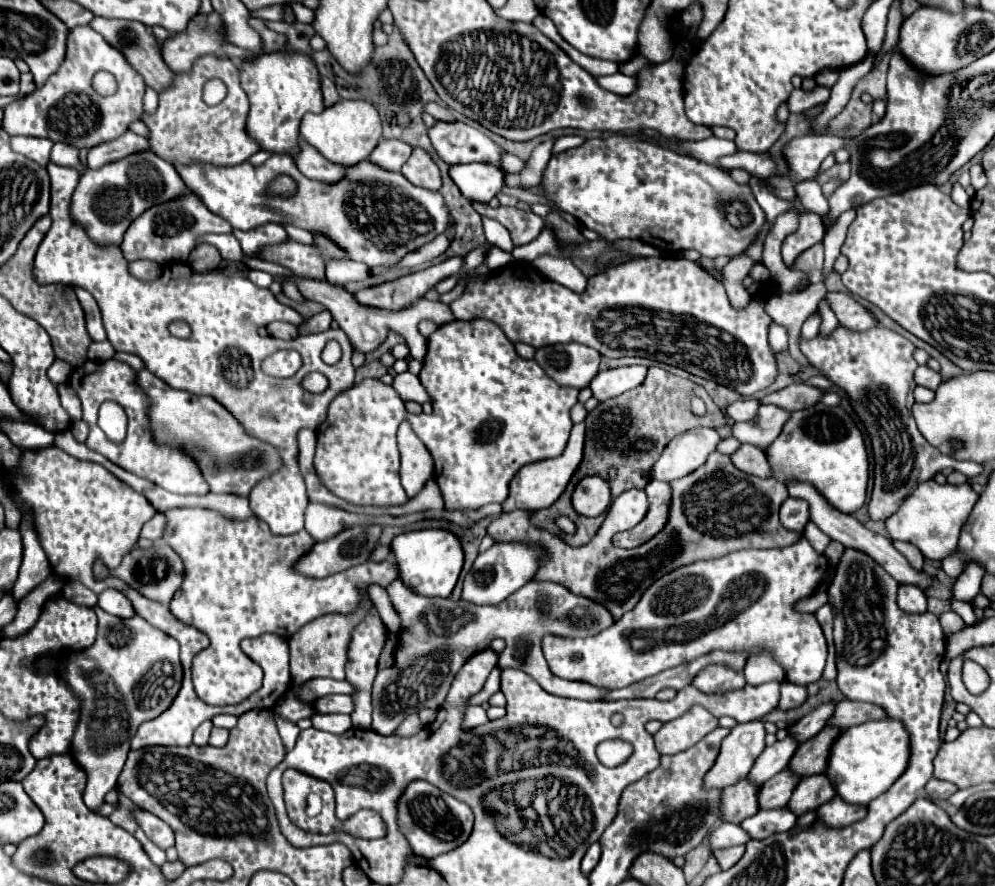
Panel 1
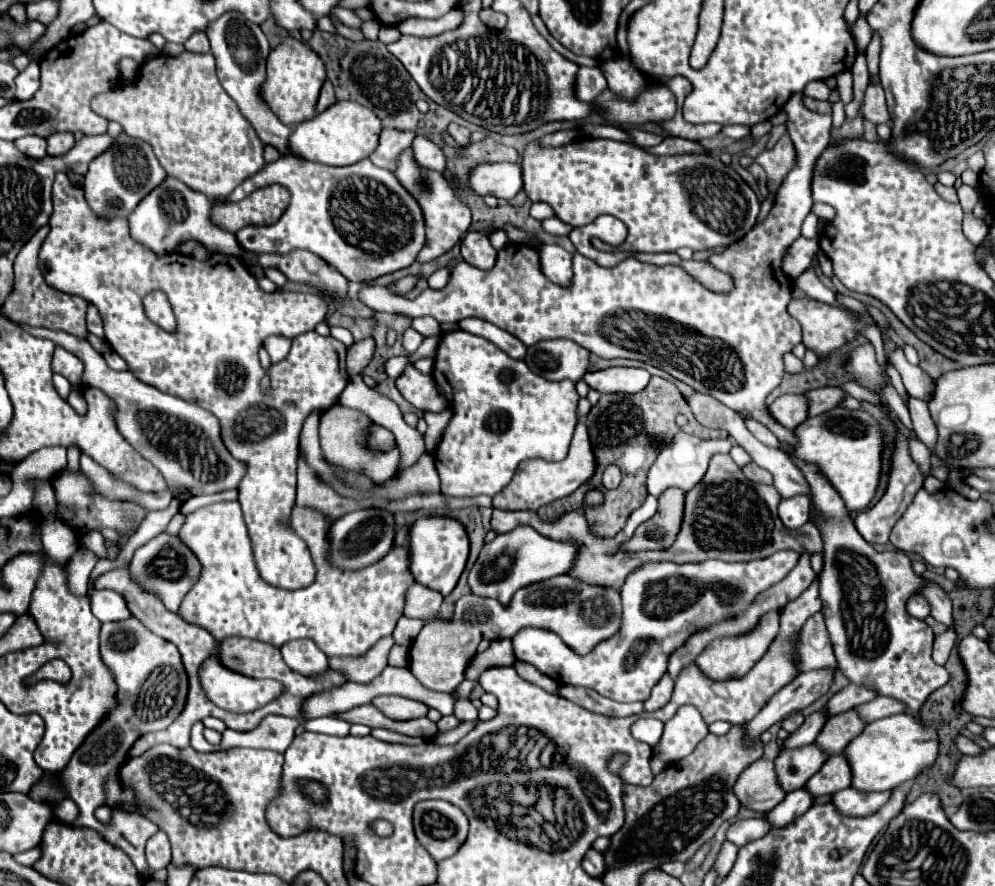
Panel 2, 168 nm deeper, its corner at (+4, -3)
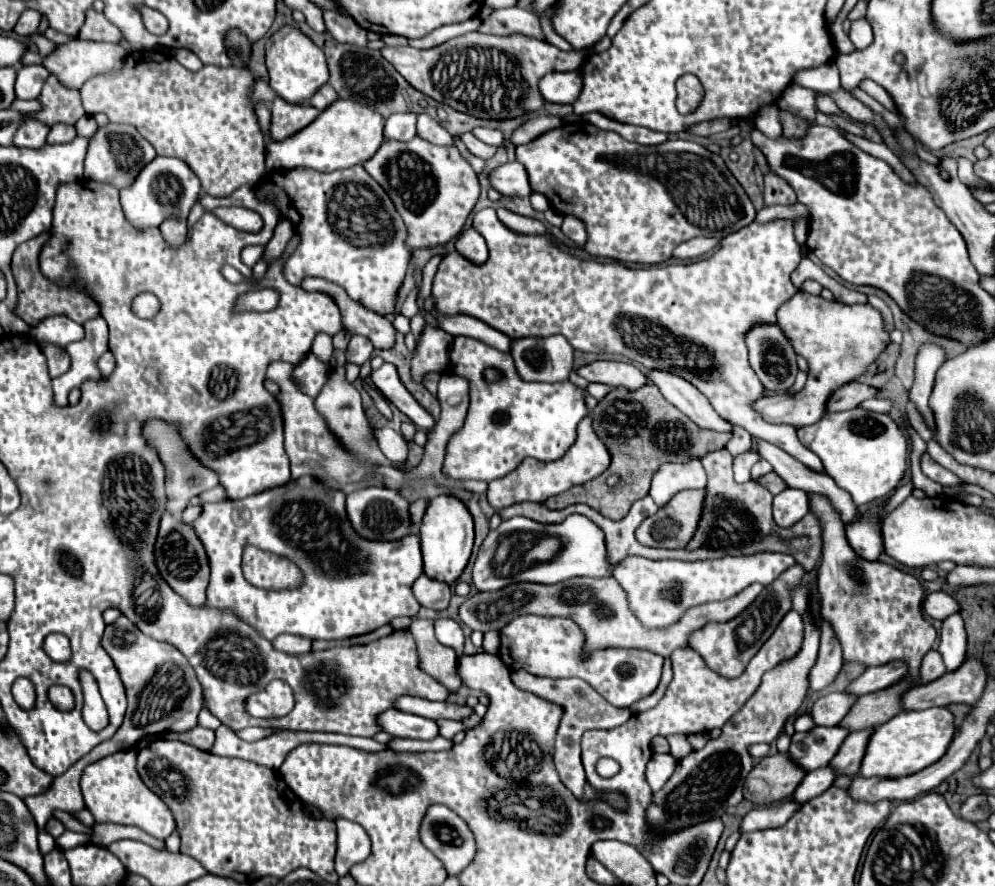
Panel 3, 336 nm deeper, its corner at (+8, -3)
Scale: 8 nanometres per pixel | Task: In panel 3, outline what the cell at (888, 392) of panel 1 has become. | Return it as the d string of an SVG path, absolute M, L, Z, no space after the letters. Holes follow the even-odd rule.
M879 502L877 506L861 512L853 522L847 524L847 538L853 550L861 554L861 558L877 560L883 550L883 534L881 524L885 518L885 502Z

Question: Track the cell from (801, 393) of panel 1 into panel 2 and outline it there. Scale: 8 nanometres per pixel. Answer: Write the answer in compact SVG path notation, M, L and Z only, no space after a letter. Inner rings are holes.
M817 388L817 390L807 392L811 416L817 416L821 412L837 408L845 396L847 394L841 388Z

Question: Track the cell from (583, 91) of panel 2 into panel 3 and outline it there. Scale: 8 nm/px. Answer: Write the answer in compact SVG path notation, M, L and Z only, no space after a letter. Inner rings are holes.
M581 70L571 72L553 72L541 78L541 94L547 102L555 104L573 104L583 90Z

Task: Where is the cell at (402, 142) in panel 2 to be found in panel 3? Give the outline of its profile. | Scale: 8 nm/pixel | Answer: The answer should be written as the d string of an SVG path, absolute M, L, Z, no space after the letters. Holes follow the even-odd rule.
M393 114L385 120L385 140L407 142L415 136L415 114Z

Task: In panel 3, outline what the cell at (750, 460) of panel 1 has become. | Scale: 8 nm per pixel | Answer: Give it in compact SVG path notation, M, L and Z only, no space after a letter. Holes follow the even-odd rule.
M769 472L769 474L761 476L761 478L757 478L757 482L759 482L763 488L767 488L773 496L779 494L781 490L785 490L785 482L781 482L781 478L777 478L775 472Z

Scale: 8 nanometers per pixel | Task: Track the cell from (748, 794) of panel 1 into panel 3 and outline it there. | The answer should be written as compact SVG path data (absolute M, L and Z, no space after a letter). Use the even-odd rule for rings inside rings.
M787 754L765 756L749 772L743 788L743 796L751 802L757 802L757 800L763 800L763 794L765 794L765 804L767 804L767 798L771 804L775 804L775 802L781 802L783 798L791 798L793 790L803 780L803 776L805 772L801 772L799 766L795 766ZM763 784L767 786L769 794L767 790L763 790Z

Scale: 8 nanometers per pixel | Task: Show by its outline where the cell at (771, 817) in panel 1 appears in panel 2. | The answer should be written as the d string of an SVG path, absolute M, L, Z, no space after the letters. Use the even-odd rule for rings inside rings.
M803 788L793 790L785 796L785 800L779 806L775 806L775 810L767 812L767 818L773 824L773 828L787 826L797 816L805 814L813 806L813 800L815 800L815 796L809 796L807 790L803 790Z

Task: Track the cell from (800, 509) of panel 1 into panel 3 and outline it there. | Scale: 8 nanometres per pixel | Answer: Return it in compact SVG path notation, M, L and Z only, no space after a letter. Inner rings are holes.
M785 488L773 498L773 520L781 528L791 528L809 512L807 494L797 488Z

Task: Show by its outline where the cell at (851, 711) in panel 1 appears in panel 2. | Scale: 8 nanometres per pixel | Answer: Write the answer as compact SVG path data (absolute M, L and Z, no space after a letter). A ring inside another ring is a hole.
M877 696L875 700L863 704L863 706L857 706L861 718L865 722L873 722L873 720L879 720L879 718L885 718L885 716L893 716L893 714L901 714L905 712L905 704L903 702L897 702L895 698L885 698L885 696Z

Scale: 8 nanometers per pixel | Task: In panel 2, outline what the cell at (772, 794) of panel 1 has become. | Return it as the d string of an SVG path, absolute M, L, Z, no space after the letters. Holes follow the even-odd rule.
M813 742L799 748L783 748L775 758L779 784L785 792L803 788L805 782L821 770L829 756Z

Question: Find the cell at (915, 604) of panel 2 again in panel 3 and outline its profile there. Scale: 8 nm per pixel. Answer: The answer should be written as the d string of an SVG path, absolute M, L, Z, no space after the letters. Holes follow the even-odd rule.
M931 592L923 602L923 612L935 620L947 618L949 614L953 614L957 610L959 610L957 602L945 592Z

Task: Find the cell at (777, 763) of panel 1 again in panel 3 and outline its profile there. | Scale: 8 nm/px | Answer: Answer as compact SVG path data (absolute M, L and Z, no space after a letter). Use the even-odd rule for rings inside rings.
M833 692L833 694L821 696L813 704L809 714L811 714L815 726L837 726L841 722L841 718L849 712L853 702L855 702L853 696L849 696L845 692Z

